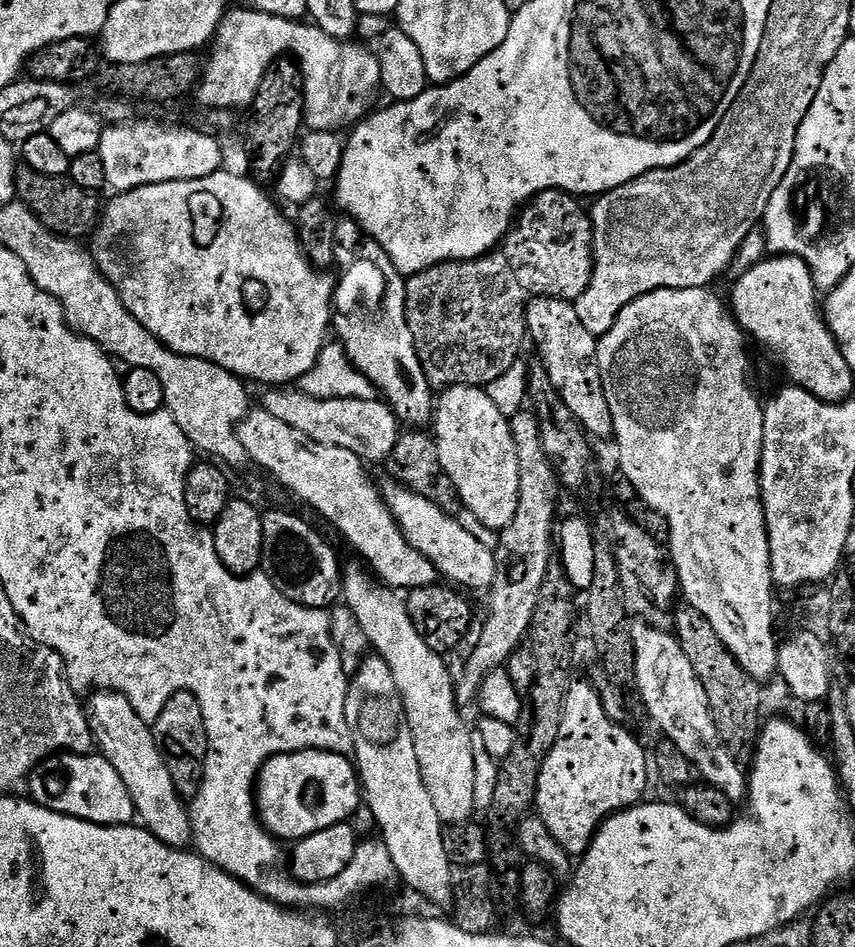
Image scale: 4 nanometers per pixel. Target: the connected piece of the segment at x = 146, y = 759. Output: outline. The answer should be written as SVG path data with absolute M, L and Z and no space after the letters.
M93 691L87 697L86 711L95 747L99 755L106 757L110 766L118 770L122 782L126 782L126 790L130 790L139 823L166 846L187 849L194 840L190 808L185 797L174 786L174 778L170 778L168 761L156 745L152 725L138 718L134 706L130 706L120 692Z

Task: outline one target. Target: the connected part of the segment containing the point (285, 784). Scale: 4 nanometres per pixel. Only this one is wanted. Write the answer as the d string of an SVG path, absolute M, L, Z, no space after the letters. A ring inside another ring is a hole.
M315 750L311 752L279 752L277 756L269 756L268 761L260 768L260 774L254 789L254 799L260 823L263 824L277 840L281 842L287 842L287 840L292 840L291 842L299 842L304 840L310 834L318 834L322 830L326 830L335 824L351 821L353 819L351 816L354 815L359 808L362 808L362 785L360 783L360 777L356 771L355 763L353 763L347 755L339 752L318 752Z

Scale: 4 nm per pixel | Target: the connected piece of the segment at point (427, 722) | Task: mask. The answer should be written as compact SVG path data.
M360 568L343 569L343 603L354 610L354 618L358 618L362 625L371 651L390 666L390 674L394 674L394 682L398 682L398 694L402 694L402 702L406 706L410 734L414 734L418 770L422 770L422 782L426 786L426 794L430 794L430 802L434 802L434 810L438 810L438 818L444 824L465 823L471 817L468 815L477 811L474 749L472 732L464 725L460 717L461 705L456 702L454 672L452 676L444 661L447 659L441 653L430 650L430 646L422 642L422 634L418 634L410 622L407 603L401 597L399 600L393 589Z

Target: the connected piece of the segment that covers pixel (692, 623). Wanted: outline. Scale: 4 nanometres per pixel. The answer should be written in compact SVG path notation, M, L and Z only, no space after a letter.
M687 606L675 609L674 635L680 641L686 658L690 658L690 666L694 666L698 682L702 682L702 690L706 690L710 714L714 714L714 726L718 726L718 734L726 750L730 750L730 754L737 758L751 757L760 740L760 707L764 704L760 684L752 677L755 675L737 662L722 638L714 634L714 626L710 626L710 622L706 622L706 618L698 614L698 610Z

